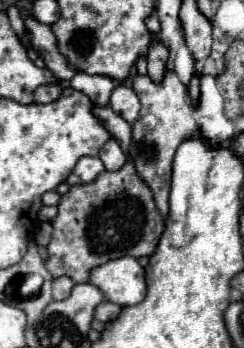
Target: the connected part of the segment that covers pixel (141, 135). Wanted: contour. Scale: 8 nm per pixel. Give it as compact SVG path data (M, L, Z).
M166 71L162 81L156 83L148 75L136 75L134 77L134 91L140 97L142 109L138 121L132 125L132 143L130 143L130 157L132 163L146 181L146 185L152 189L156 205L160 213L166 217L168 215L168 191L170 191L170 169L172 169L172 157L176 153L176 147L186 139L194 137L198 133L198 125L192 115L192 107L188 103L188 93L186 85L178 79L174 71Z

